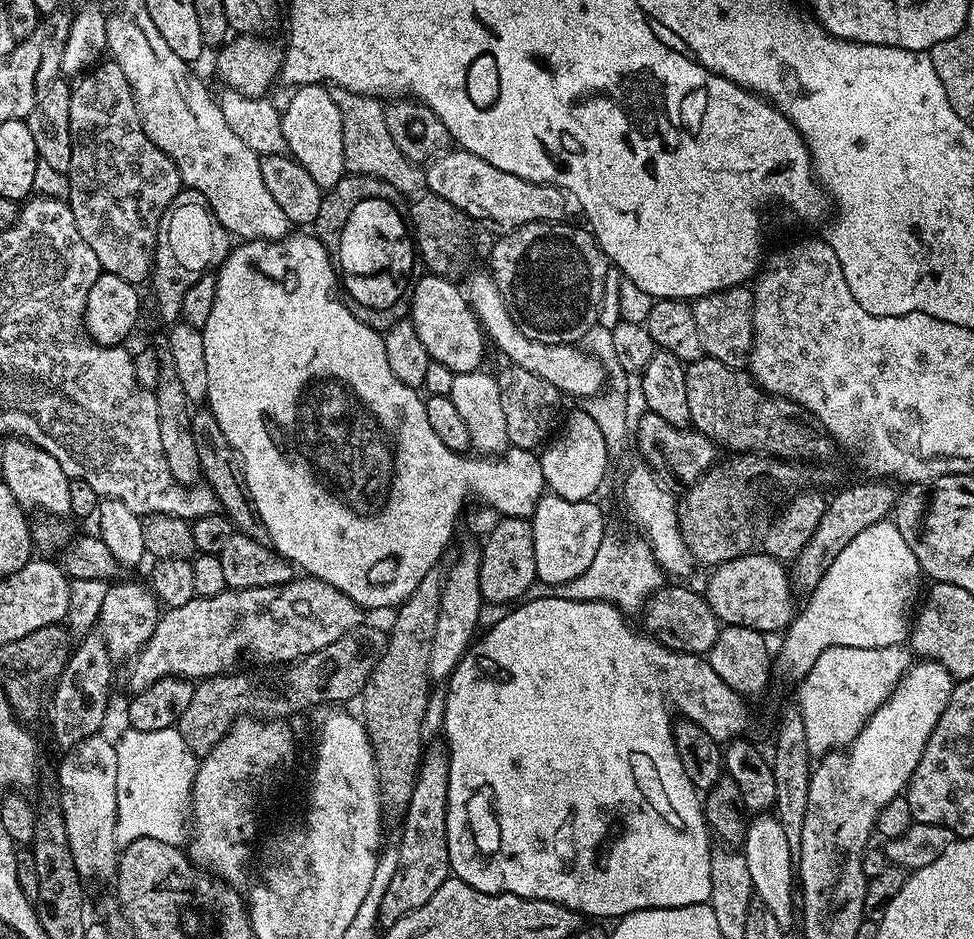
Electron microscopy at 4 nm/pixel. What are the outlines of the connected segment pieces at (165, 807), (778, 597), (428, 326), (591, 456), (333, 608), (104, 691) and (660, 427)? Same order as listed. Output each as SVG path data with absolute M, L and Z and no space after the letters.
M127 727L115 741L117 781L115 783L115 840L123 846L138 838L155 838L160 842L179 845L186 836L191 809L192 784L198 767L197 755L186 746L177 727L166 730L140 731Z
M756 555L739 556L725 564L715 565L708 585L702 588L702 595L721 625L749 627L763 634L780 634L798 611L790 572L781 561L770 555Z
M424 274L424 277L417 282L416 289L414 289L414 284L414 287L410 292L410 300L412 296L412 313L410 313L410 319L412 321L412 325L414 326L414 330L418 330L418 338L422 341L422 346L426 346L426 354L428 355L429 360L437 360L438 362L442 362L442 366L450 366L450 370L454 373L475 372L481 367L481 365L483 365L480 363L482 363L484 360L484 344L486 345L486 335L480 326L480 320L476 316L476 313L472 311L471 306L468 304L467 295L465 295L465 293L462 291L461 285L459 288L459 286L456 284L458 283L453 282L451 279L449 279L449 277L446 276Z
M579 410L567 420L568 417L563 421L555 439L539 453L544 483L549 493L564 499L591 501L608 472L610 451L598 423L594 422L588 412Z
M304 574L280 587L258 586L257 588L225 588L222 594L201 596L186 602L186 606L167 609L150 634L147 644L136 653L128 672L128 684L133 693L146 690L167 676L183 676L185 680L199 682L208 676L223 676L231 673L240 660L240 652L249 652L260 660L288 660L295 662L314 654L330 642L338 642L350 630L365 623L365 609L359 608L342 590L326 582Z
M93 630L83 637L73 647L62 674L58 678L55 688L50 693L50 703L46 708L46 720L52 723L52 732L56 735L56 740L61 744L61 749L73 748L78 742L86 738L97 735L104 724L104 715L108 712L108 691L112 688L112 667L114 661L112 655L106 650L106 642L99 631Z
M645 411L643 415L644 417L634 424L634 440L636 436L636 448L640 451L639 459L648 465L648 469L660 479L665 488L693 488L706 475L708 469L717 463L717 445L691 426L675 428L670 426L670 422L666 422L666 418L658 418L658 414Z

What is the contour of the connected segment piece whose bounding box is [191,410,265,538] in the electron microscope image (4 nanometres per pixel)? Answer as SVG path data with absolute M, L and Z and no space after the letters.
M211 410L203 411L191 413L192 433L198 450L203 479L208 479L205 480L207 487L211 488L212 493L219 498L223 515L227 516L243 535L263 537L265 535L264 525L257 520L252 502L248 499L236 451L230 446L226 434L222 434L222 426L218 426Z

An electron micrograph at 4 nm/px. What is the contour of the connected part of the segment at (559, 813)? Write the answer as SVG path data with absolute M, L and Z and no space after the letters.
M557 594L527 600L505 611L502 619L489 627L484 632L485 636L481 635L469 647L458 662L455 673L446 681L446 751L450 766L448 866L451 875L455 879L472 884L474 890L482 890L486 894L505 892L522 898L553 900L580 913L584 918L619 918L643 908L677 908L709 903L713 849L704 843L710 840L710 833L707 824L704 823L701 797L687 778L675 749L675 740L672 737L673 717L668 717L668 712L664 709L672 700L673 706L680 708L681 717L694 718L704 728L722 728L718 704L712 700L696 664L692 664L692 653L669 652L652 636L639 636L624 621L625 613L617 608L617 605L604 600L572 601Z

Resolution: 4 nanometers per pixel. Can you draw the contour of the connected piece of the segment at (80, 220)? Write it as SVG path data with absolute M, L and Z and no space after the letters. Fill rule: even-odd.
M111 58L97 63L75 81L70 98L70 146L72 149L70 170L66 173L66 199L71 206L71 213L74 214L78 234L97 255L101 271L116 274L123 281L137 286L142 281L145 283L155 263L160 220L173 198L182 191L182 181L178 166L174 166L172 159L161 148L154 146L154 142L148 140L130 82L126 82L122 66L118 66Z

